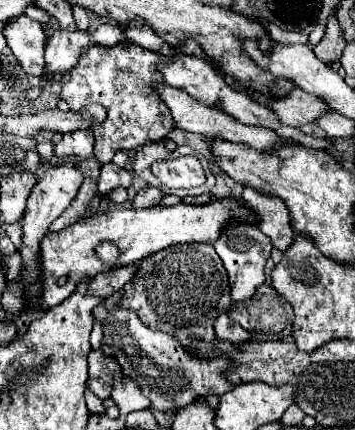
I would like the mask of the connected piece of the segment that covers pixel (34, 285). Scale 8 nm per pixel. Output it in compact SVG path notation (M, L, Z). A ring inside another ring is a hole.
M61 163L61 165L55 165L55 167L47 169L47 173L41 175L41 179L37 181L37 185L33 187L33 191L29 195L27 209L25 209L25 215L21 219L21 225L23 225L23 247L21 247L23 267L21 267L21 279L23 279L23 285L27 289L29 301L35 301L39 297L39 291L41 291L41 283L39 283L39 243L47 235L49 225L71 205L71 201L75 199L81 183L83 183L83 175L77 169L77 165Z

